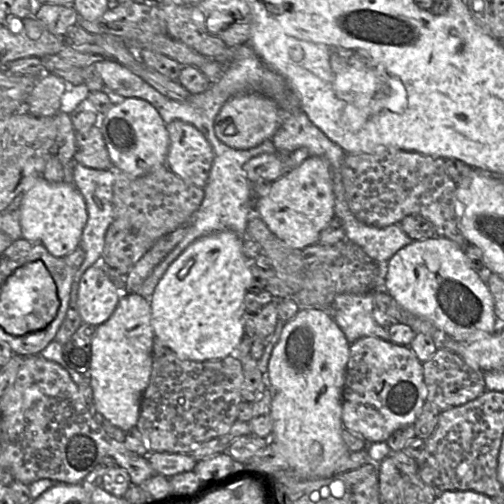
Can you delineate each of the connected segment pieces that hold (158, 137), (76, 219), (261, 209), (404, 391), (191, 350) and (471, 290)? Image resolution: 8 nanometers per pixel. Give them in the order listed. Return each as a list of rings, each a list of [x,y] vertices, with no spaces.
[[[134,97],[116,99],[108,112],[100,117],[98,125],[115,171],[140,177],[166,165],[169,149],[166,125],[157,110],[145,100]]]
[[[42,176],[24,193],[19,206],[22,238],[41,243],[57,258],[64,258],[79,247],[83,229],[88,219],[82,194],[67,182],[50,183]]]
[[[277,151],[262,153],[250,158],[243,170],[250,184],[272,182],[267,195],[254,196],[253,209],[277,238],[289,248],[301,250],[318,243],[321,231],[335,217],[333,180],[325,159],[309,156],[298,167],[287,169],[287,156]]]
[[[363,337],[350,344],[342,395],[342,424],[360,434],[368,444],[386,442],[402,426],[413,425],[427,401],[423,363],[408,346],[374,337]]]
[[[230,230],[201,236],[184,249],[157,283],[149,299],[153,332],[179,359],[219,360],[231,355],[239,345],[244,334],[244,296],[250,282],[250,265],[254,263],[254,260],[249,260],[244,255],[243,241]]]
[[[443,237],[412,241],[388,261],[383,288],[396,302],[411,313],[432,322],[457,342],[477,341],[497,331],[493,296],[480,274],[473,270],[462,248]]]

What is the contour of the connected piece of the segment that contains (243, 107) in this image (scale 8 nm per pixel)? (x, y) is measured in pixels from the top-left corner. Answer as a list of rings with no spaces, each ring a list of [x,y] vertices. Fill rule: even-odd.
[[[244,92],[228,100],[214,120],[214,133],[219,141],[236,150],[246,150],[270,140],[281,125],[277,104],[260,93]]]

